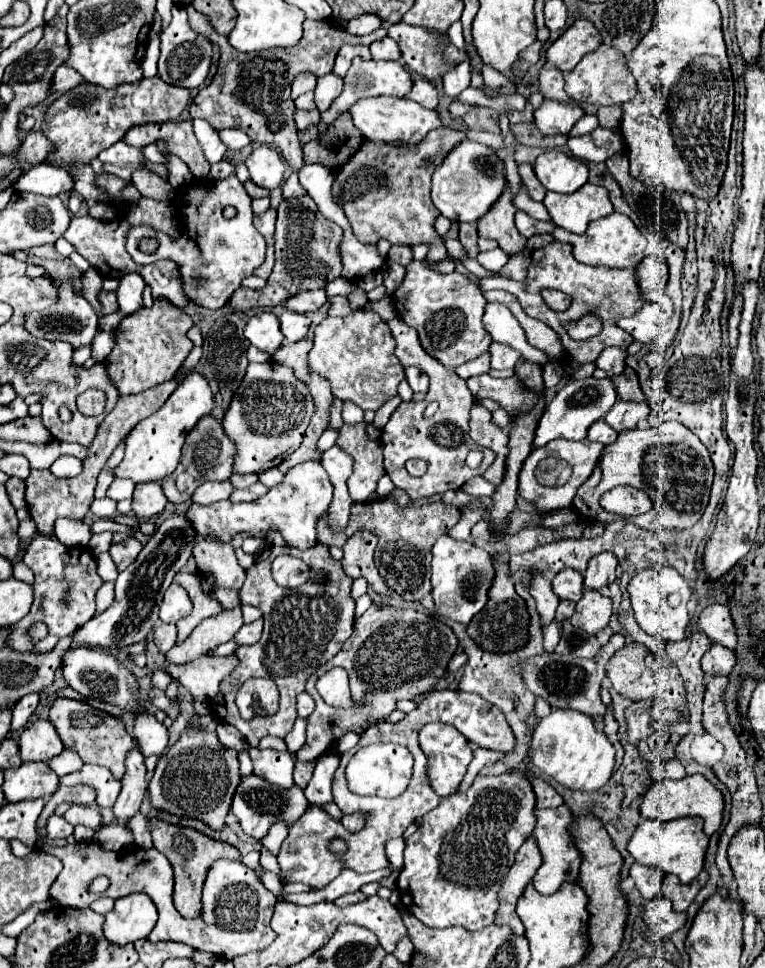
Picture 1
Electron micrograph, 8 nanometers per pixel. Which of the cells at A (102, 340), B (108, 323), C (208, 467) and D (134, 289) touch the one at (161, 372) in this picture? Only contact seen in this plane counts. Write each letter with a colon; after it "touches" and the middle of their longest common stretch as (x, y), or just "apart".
A: touches (112, 347)
B: touches (118, 324)
C: apart
D: touches (133, 311)

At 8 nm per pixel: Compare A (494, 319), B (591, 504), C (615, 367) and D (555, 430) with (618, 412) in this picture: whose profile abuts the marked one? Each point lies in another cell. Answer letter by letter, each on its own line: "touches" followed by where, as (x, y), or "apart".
A: apart
B: touches (627, 429)
C: apart
D: touches (610, 408)

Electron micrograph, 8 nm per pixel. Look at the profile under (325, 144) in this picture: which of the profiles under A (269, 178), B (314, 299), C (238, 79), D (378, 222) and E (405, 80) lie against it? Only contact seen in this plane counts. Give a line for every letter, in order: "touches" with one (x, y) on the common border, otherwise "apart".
A: apart
B: apart
C: touches (302, 155)
D: touches (352, 156)
E: touches (338, 116)

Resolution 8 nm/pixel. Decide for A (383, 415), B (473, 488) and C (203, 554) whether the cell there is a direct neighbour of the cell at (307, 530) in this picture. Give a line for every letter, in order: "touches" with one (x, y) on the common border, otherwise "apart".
A: apart
B: apart
C: touches (213, 539)

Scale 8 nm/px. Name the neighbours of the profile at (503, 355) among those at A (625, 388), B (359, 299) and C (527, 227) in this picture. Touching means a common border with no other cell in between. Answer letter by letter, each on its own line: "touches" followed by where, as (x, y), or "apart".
A: apart
B: apart
C: apart

